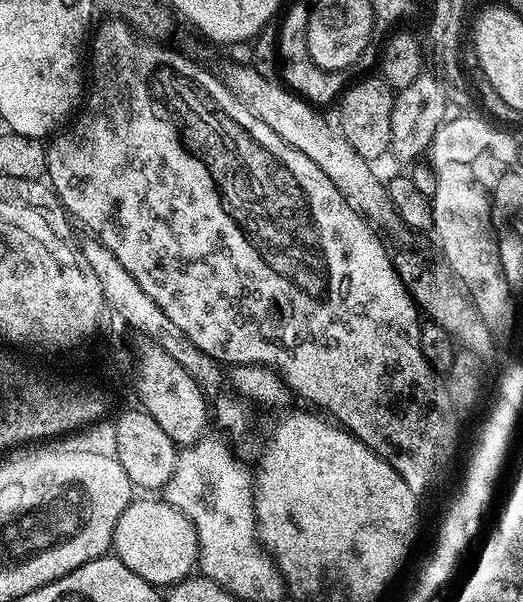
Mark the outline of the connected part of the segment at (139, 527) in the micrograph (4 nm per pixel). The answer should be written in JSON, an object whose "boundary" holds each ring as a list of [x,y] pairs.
{"boundary":[[[136,498],[122,510],[114,526],[111,551],[125,566],[134,570],[138,578],[153,586],[170,586],[185,579],[198,560],[196,532],[192,524],[163,498]]]}

